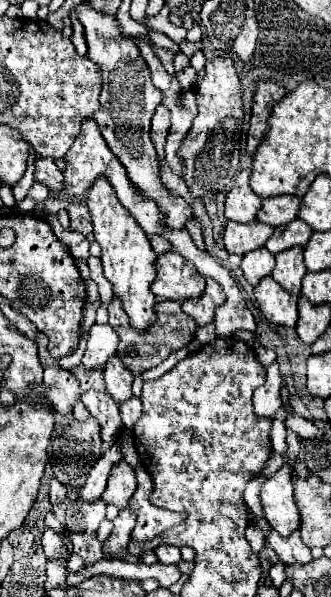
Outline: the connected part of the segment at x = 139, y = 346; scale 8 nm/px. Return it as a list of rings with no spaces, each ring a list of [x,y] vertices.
[[[114,298],[110,304],[108,304],[108,314],[110,314],[110,326],[116,330],[120,342],[118,342],[118,350],[116,350],[116,356],[124,362],[124,366],[134,374],[134,376],[140,376],[144,370],[152,368],[152,366],[158,366],[160,362],[164,362],[172,352],[176,352],[178,348],[186,346],[194,334],[196,334],[196,326],[194,326],[194,320],[190,320],[190,316],[186,316],[180,308],[180,304],[174,304],[174,300],[166,300],[166,302],[160,302],[156,304],[156,324],[152,328],[146,330],[146,334],[136,334],[132,328],[130,328],[130,320],[126,316],[126,312],[122,310],[122,302],[118,298]]]

